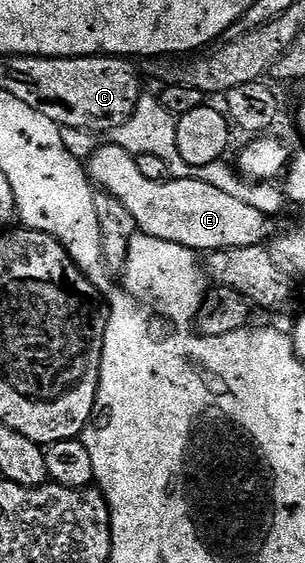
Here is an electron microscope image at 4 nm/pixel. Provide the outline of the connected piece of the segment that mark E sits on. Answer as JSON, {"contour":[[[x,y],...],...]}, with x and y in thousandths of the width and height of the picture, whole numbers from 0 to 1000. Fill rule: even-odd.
{"contour":[[[400,258],[318,259],[302,281],[285,284],[282,302],[298,323],[325,337],[367,345],[393,357],[426,375],[426,385],[446,394],[449,405],[492,421],[518,421],[531,428],[570,428],[646,449],[738,446],[770,439],[849,439],[882,423],[882,384],[846,378],[846,371],[820,371],[820,364],[793,364],[793,357],[777,357],[770,350],[728,343],[728,336],[702,336],[702,329],[675,329],[646,318],[564,314],[548,321],[479,321],[479,314],[466,314],[466,307],[452,307],[446,277],[430,275]]]}

